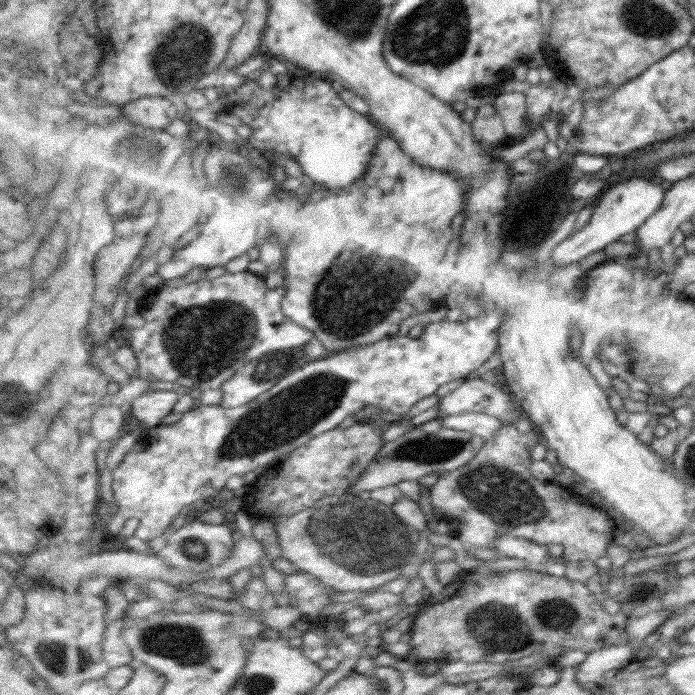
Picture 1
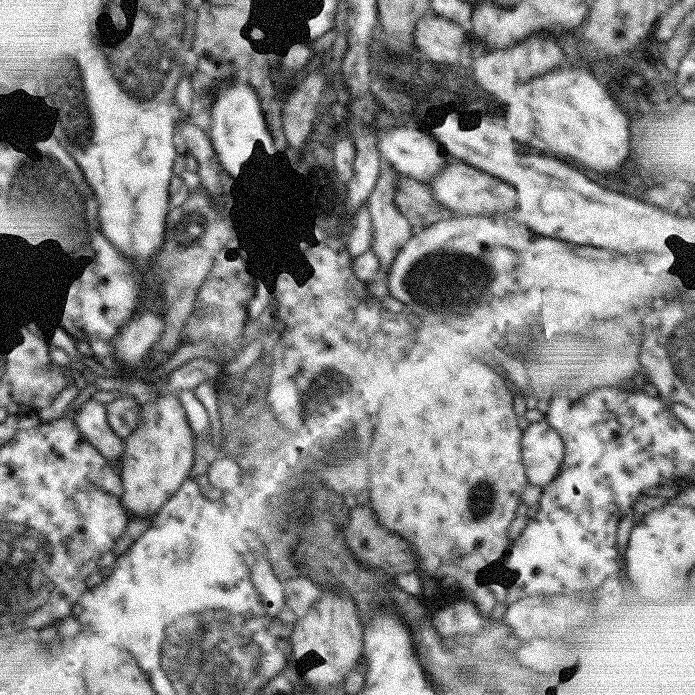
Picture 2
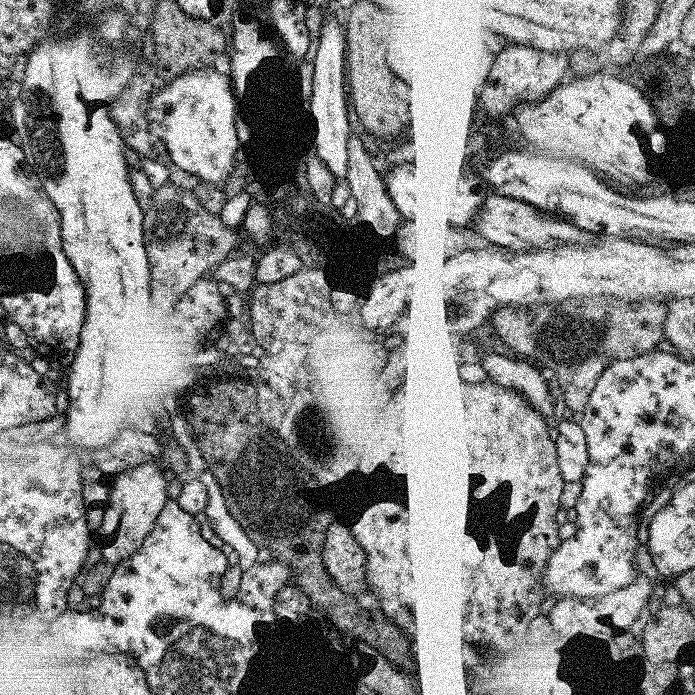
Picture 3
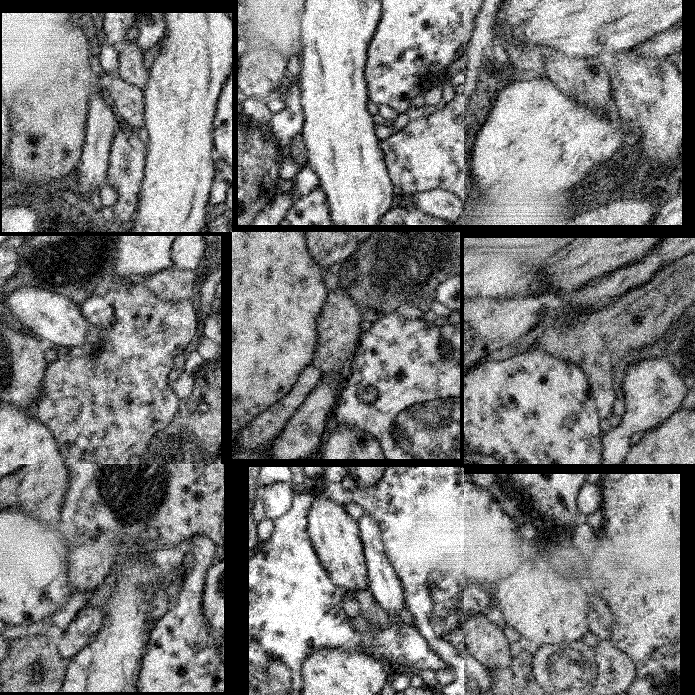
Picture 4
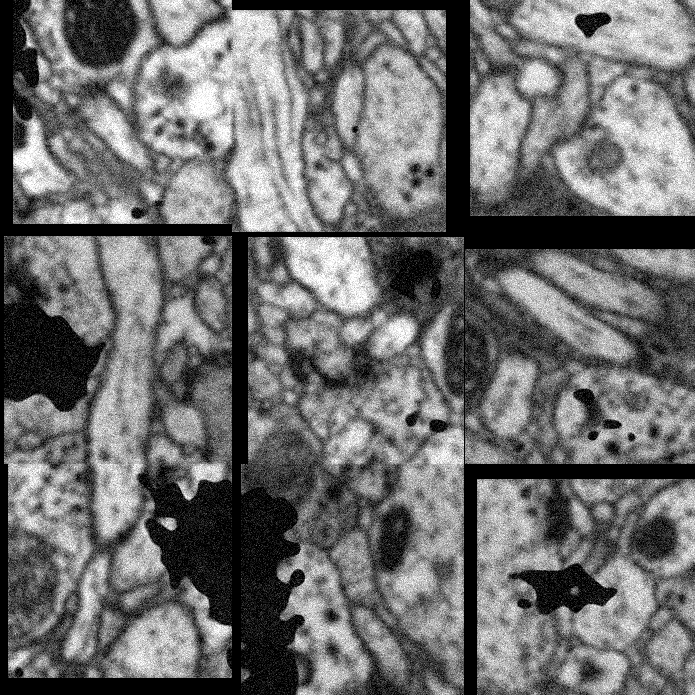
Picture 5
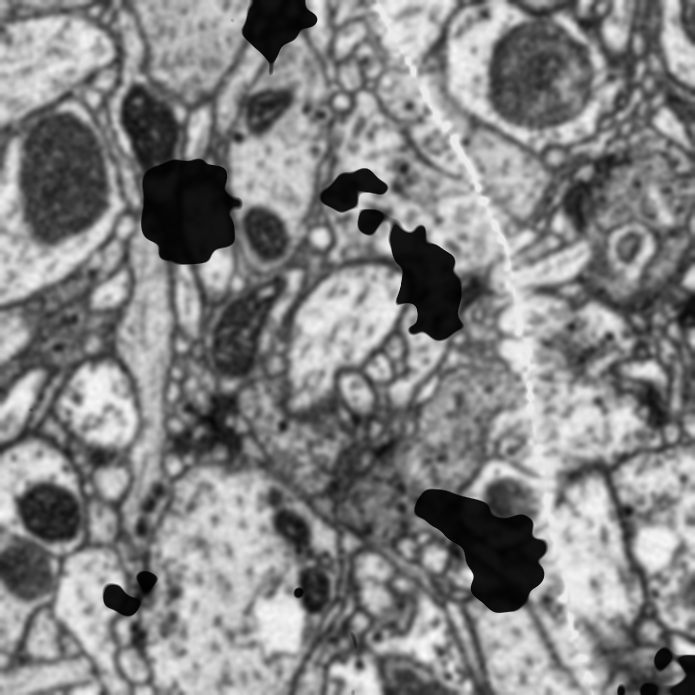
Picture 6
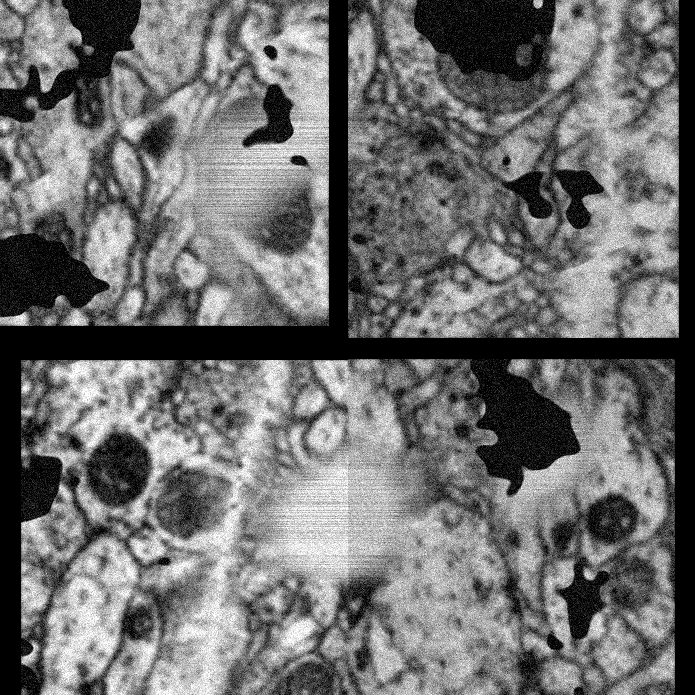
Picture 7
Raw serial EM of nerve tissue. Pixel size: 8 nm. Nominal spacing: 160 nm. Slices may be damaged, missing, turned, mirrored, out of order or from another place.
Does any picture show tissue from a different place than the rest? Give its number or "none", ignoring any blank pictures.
1

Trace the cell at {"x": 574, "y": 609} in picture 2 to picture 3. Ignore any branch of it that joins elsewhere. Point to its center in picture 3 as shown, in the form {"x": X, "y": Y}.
{"x": 570, "y": 618}

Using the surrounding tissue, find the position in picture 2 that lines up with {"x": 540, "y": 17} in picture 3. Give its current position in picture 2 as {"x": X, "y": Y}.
{"x": 525, "y": 27}

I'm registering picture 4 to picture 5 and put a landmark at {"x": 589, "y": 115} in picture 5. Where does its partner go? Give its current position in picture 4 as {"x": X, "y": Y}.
{"x": 561, "y": 124}

